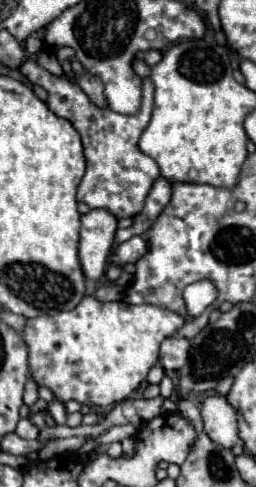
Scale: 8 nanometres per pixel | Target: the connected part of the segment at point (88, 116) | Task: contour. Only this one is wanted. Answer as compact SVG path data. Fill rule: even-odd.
M26 59L20 67L20 73L30 81L38 83L46 89L46 105L52 113L58 117L68 119L74 129L80 133L84 143L84 157L86 157L86 173L78 185L76 199L84 201L90 209L104 209L112 213L116 219L124 217L136 217L142 207L148 191L152 189L152 183L160 177L158 165L154 159L144 155L138 149L138 139L142 131L146 129L146 123L150 123L150 111L154 107L154 85L150 83L150 77L142 79L142 107L136 115L118 115L96 123L96 115L116 115L110 107L98 107L90 101L90 97L70 79L62 79L46 71L38 65L36 59Z

